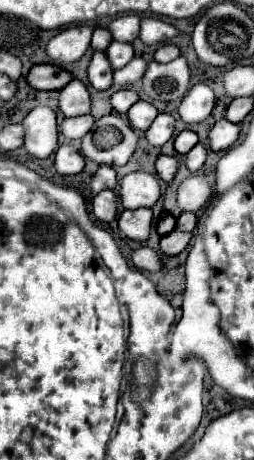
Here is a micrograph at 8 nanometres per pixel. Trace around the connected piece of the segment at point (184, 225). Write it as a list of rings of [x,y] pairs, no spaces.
[[[182,213],[178,219],[176,219],[176,229],[178,231],[188,231],[192,233],[196,229],[196,215],[194,213]]]

